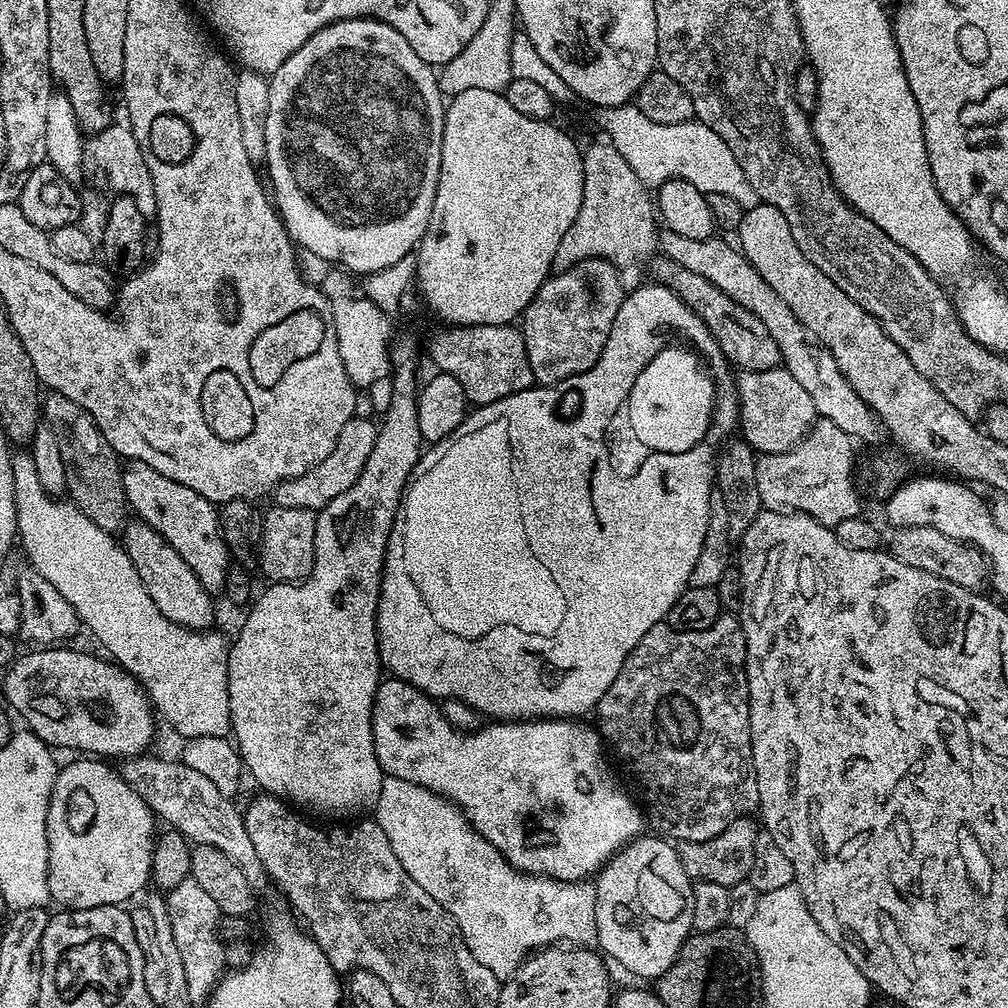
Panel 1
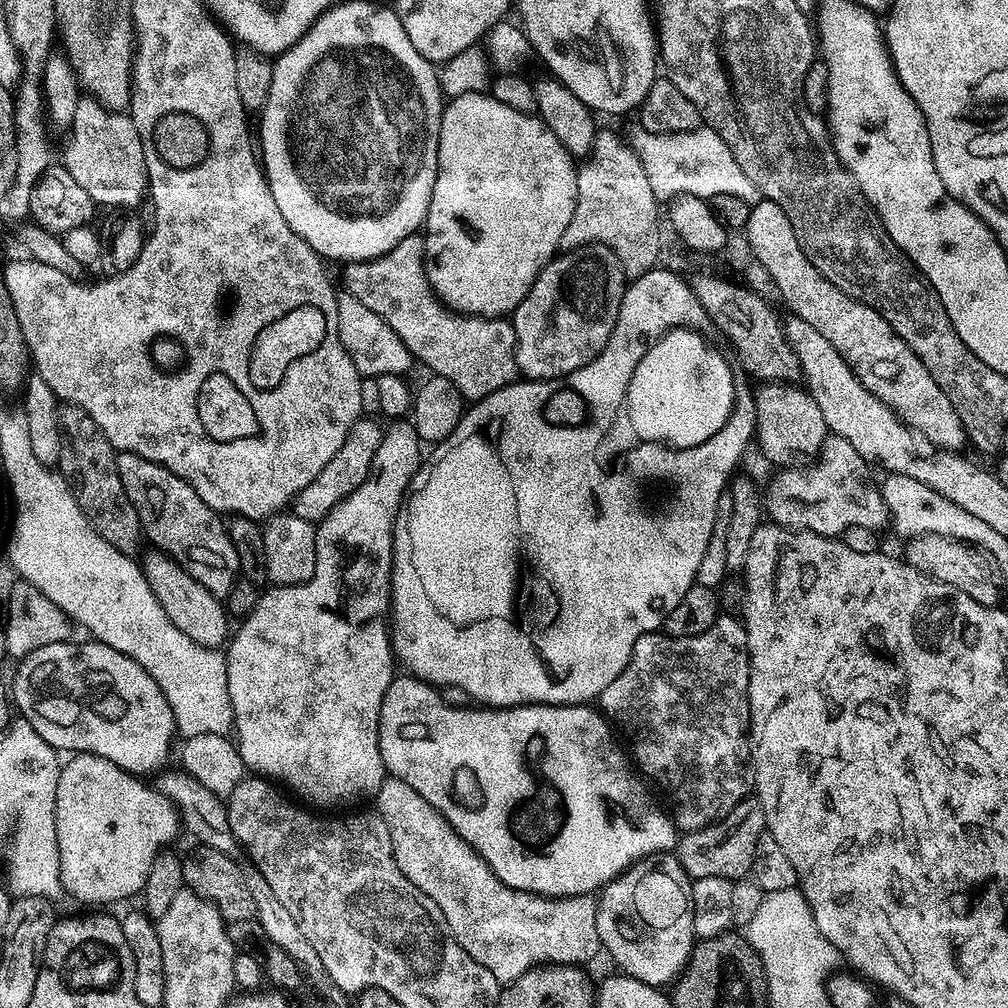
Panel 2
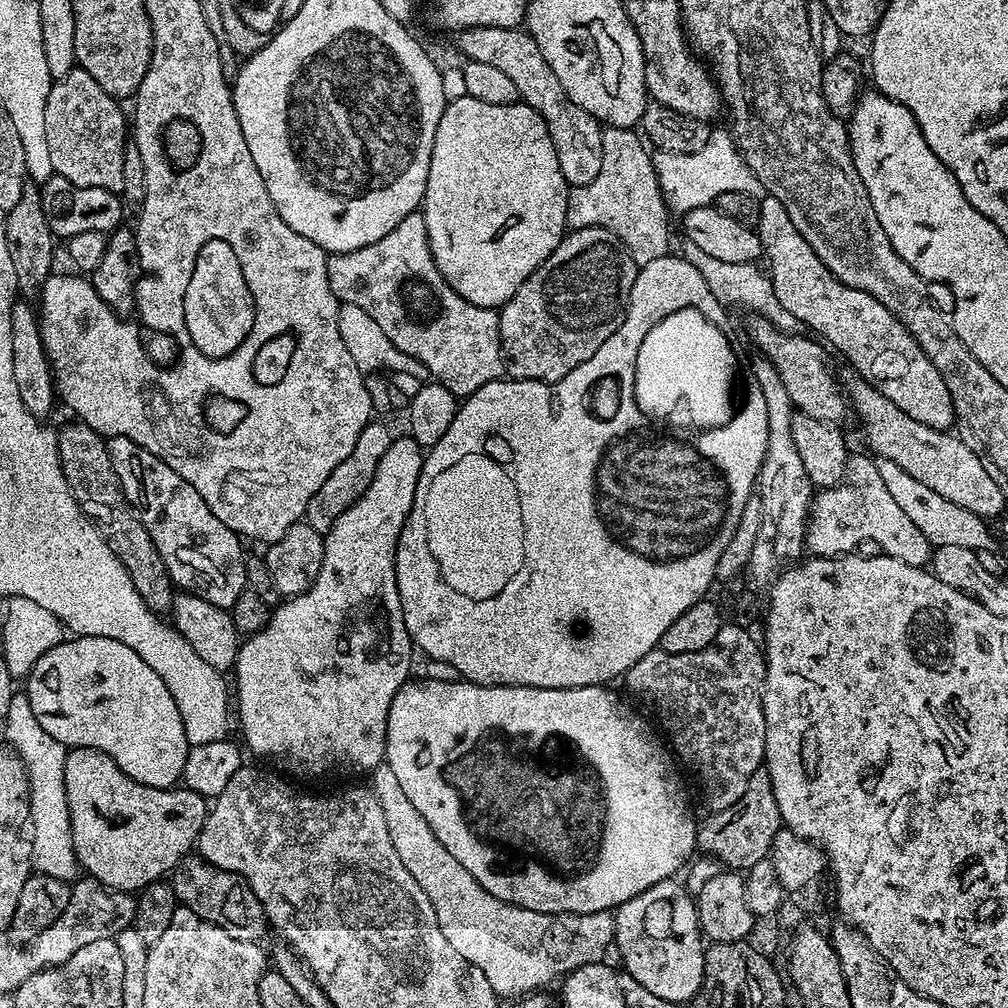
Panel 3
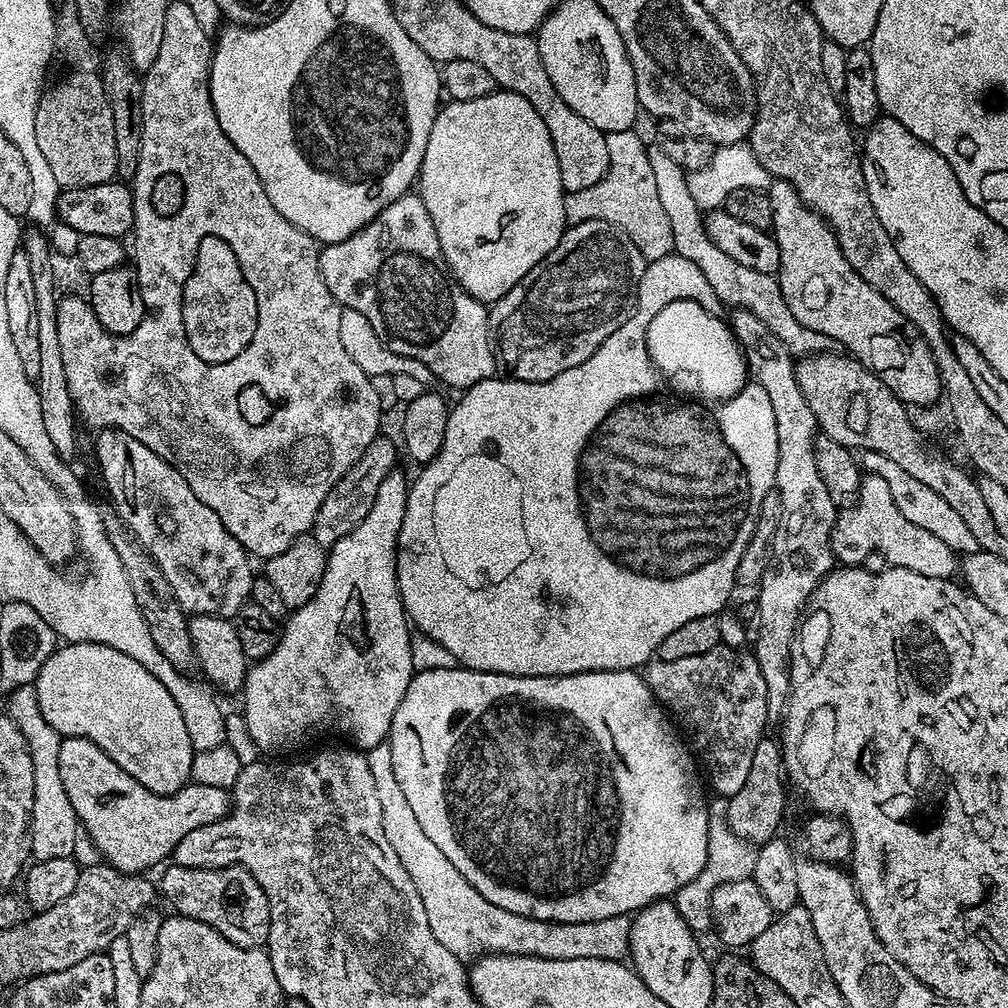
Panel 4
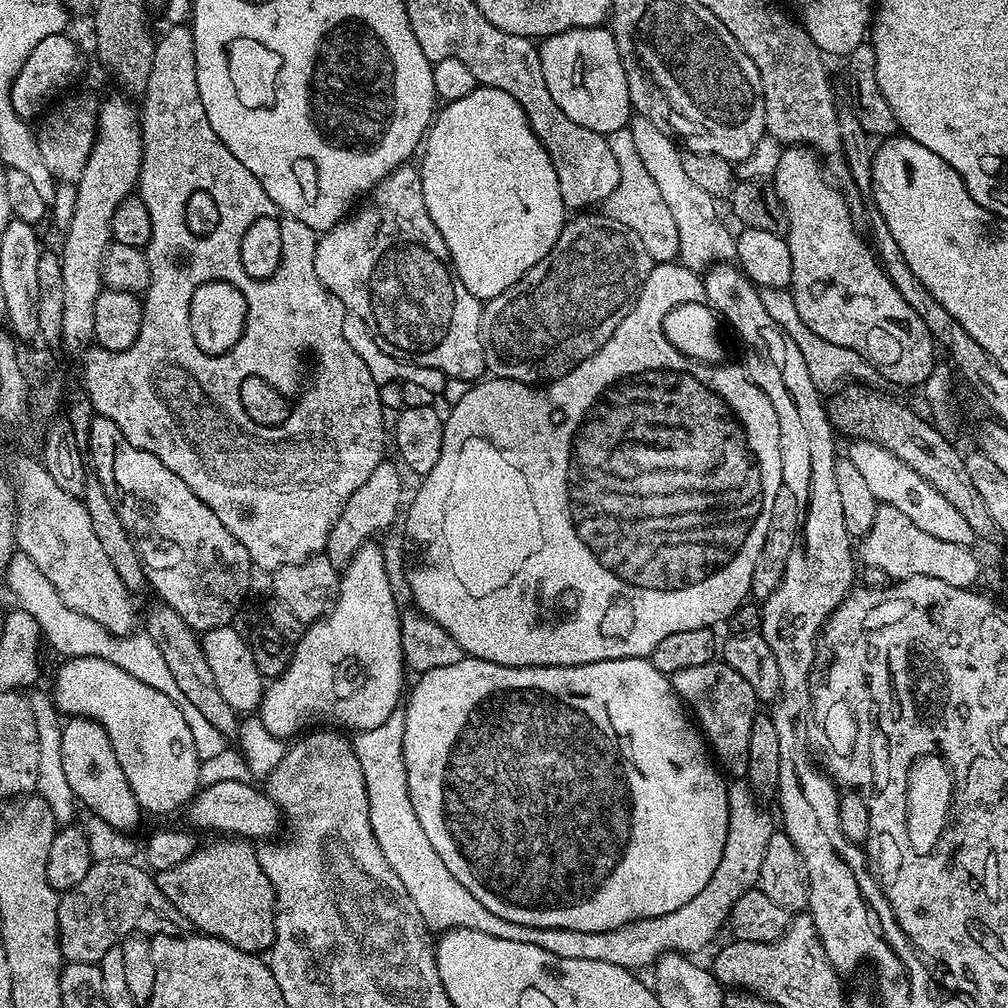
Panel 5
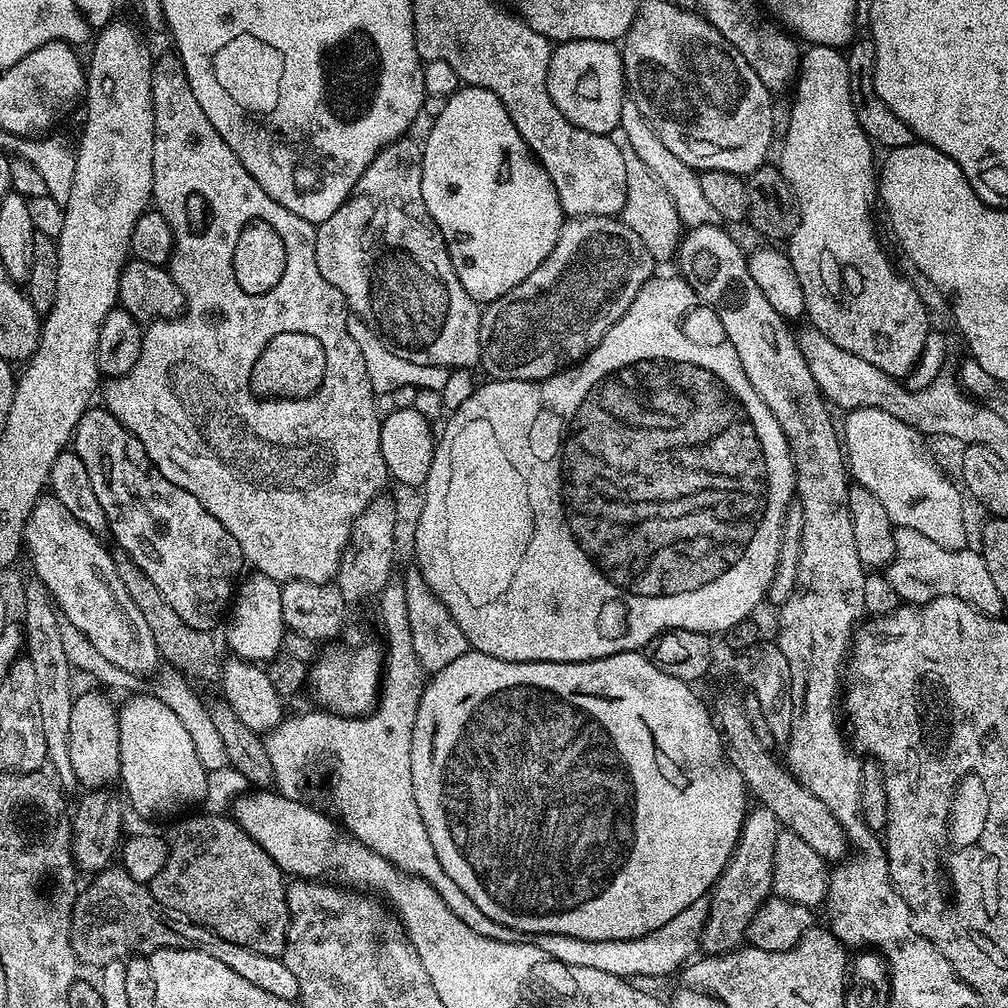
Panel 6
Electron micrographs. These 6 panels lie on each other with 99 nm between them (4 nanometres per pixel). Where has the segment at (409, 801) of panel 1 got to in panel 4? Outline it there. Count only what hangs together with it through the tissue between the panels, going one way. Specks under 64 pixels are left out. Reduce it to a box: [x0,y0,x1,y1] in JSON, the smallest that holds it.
[367,743,632,961]

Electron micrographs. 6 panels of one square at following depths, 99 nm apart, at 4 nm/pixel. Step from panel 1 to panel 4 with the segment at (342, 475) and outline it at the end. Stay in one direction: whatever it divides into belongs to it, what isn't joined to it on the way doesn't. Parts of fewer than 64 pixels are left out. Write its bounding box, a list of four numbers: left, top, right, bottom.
[310,434,398,550]

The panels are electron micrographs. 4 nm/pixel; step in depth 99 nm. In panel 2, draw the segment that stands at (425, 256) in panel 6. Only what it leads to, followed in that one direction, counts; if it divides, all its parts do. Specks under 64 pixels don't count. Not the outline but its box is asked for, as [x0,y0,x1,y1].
[343,234,517,402]

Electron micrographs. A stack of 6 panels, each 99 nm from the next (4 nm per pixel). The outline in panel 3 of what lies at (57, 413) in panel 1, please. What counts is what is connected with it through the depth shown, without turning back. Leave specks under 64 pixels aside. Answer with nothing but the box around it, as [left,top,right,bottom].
[55,423,173,614]

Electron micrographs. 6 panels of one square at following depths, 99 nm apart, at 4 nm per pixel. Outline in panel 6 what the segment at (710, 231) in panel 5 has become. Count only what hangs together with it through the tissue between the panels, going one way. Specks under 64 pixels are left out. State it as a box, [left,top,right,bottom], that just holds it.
[619,98,721,229]

